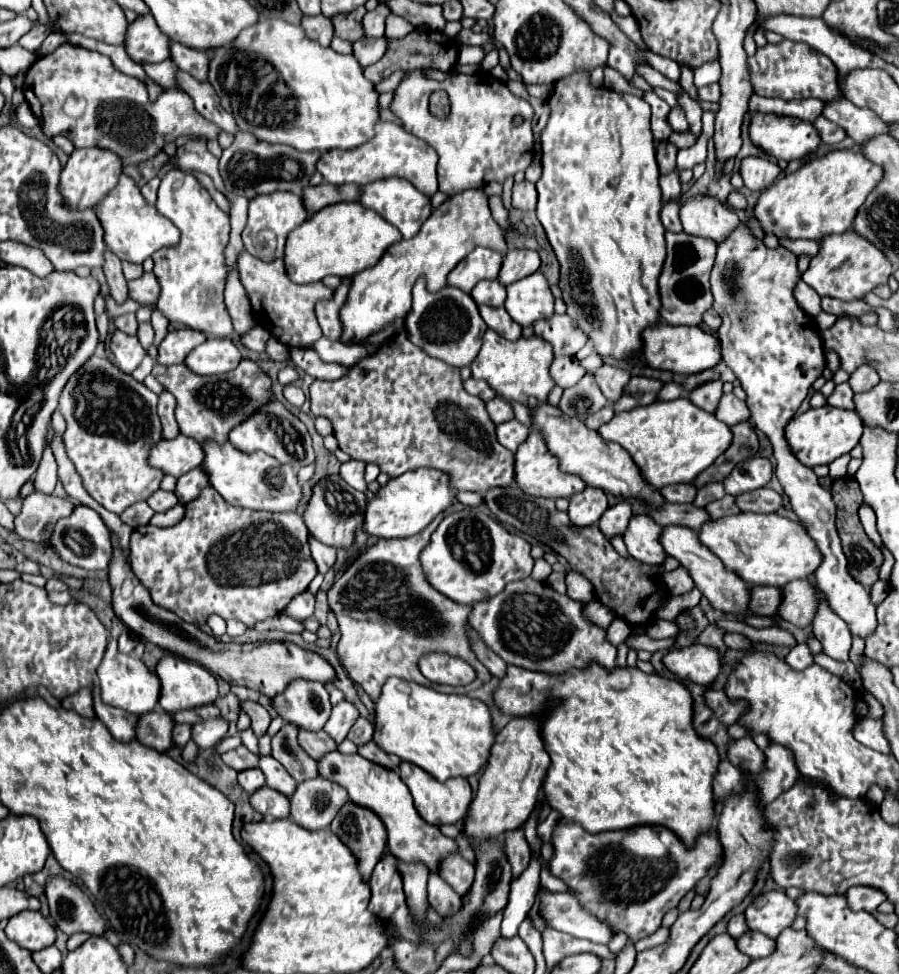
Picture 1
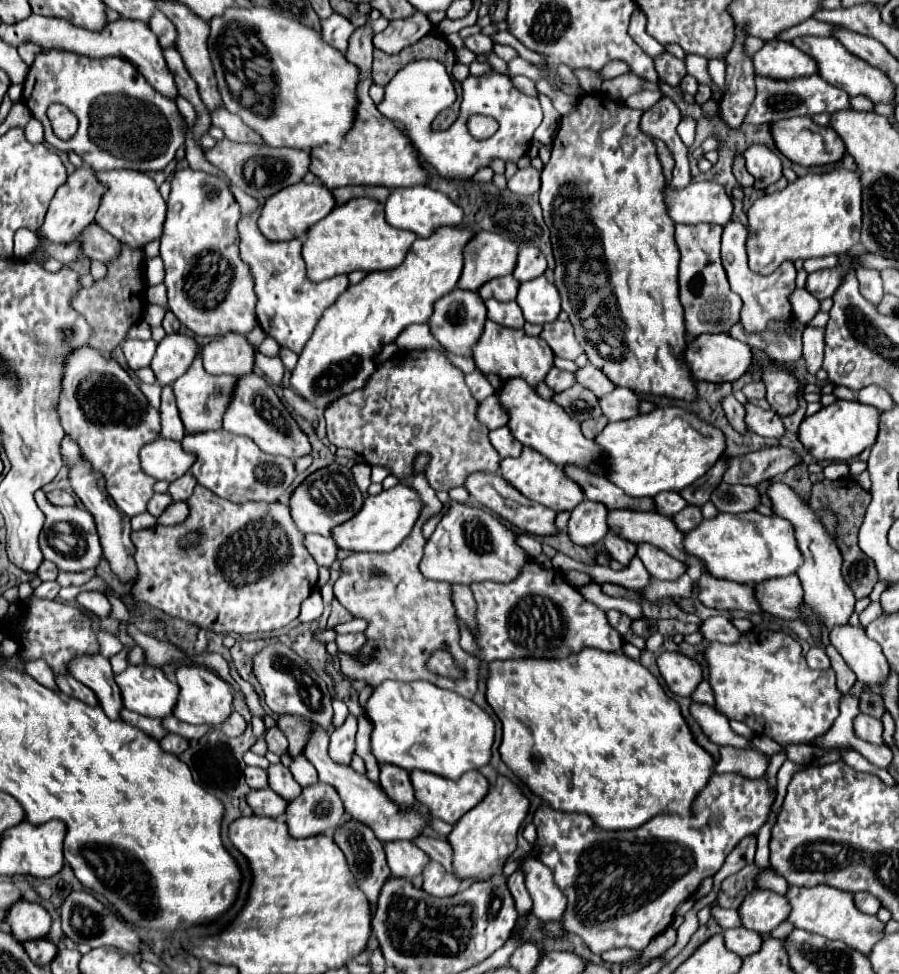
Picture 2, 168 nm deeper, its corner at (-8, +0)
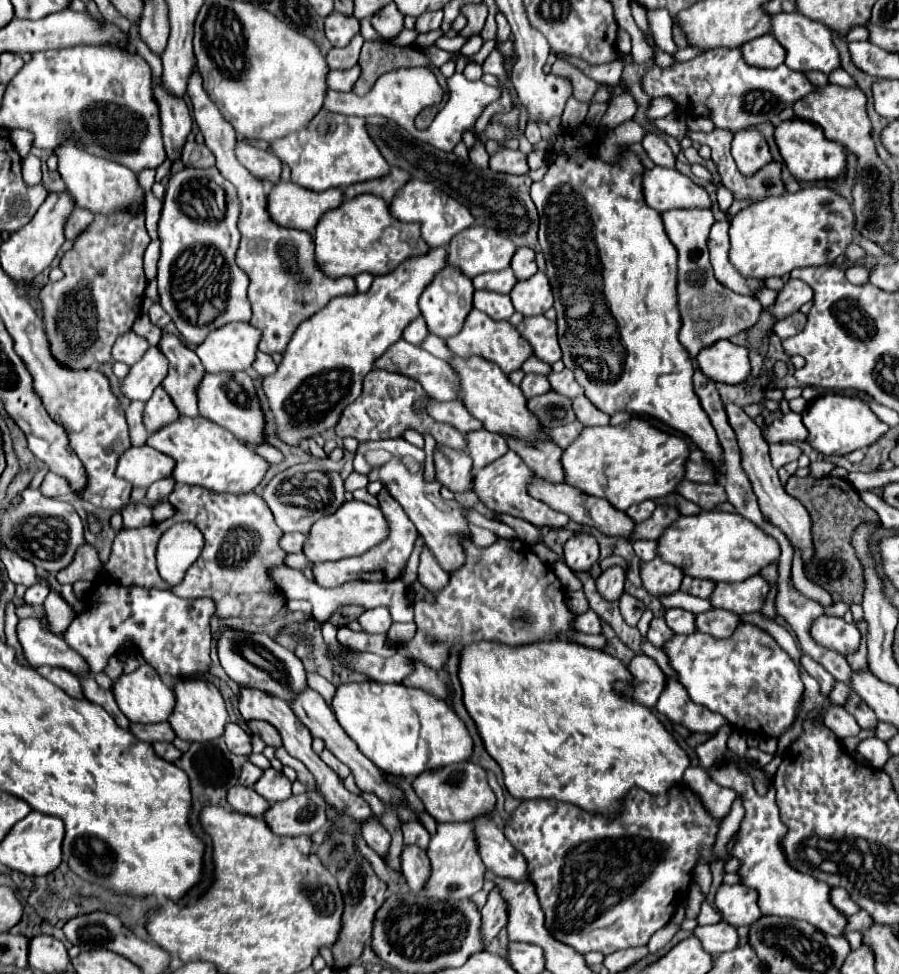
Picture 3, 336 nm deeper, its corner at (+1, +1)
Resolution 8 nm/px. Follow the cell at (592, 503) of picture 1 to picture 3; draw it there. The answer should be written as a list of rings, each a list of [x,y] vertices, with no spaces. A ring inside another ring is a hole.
[[[575,532],[565,542],[565,564],[575,572],[587,572],[599,558],[599,544],[589,532]]]

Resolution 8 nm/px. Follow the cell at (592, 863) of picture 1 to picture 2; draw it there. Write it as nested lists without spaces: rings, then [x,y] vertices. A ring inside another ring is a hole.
[[[713,773],[694,799],[692,815],[682,819],[672,813],[660,813],[652,817],[652,821],[630,831],[600,831],[586,813],[564,813],[542,803],[534,813],[538,837],[532,849],[538,859],[552,869],[554,883],[568,899],[562,929],[578,935],[596,955],[614,947],[642,951],[656,935],[666,931],[674,919],[676,907],[694,897],[706,877],[714,877],[720,871],[726,855],[738,845],[738,841],[756,833],[766,823],[774,797],[776,793],[768,791],[766,779],[750,781],[736,773]]]

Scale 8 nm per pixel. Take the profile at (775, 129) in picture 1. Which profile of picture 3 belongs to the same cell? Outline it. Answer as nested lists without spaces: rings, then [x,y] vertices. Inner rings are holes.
[[[793,118],[775,126],[775,142],[785,160],[789,172],[805,182],[811,180],[841,180],[845,174],[845,148],[837,142],[825,138],[823,130],[817,124]]]

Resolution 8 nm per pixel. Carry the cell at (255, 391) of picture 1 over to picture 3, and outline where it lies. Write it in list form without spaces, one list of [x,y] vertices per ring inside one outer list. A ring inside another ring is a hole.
[[[163,334],[159,348],[169,360],[169,374],[161,386],[167,390],[181,416],[199,416],[197,388],[203,380],[205,370],[197,354],[173,334]]]

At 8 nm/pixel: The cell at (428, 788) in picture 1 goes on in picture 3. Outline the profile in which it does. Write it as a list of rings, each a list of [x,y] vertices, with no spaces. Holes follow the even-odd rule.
[[[473,762],[453,764],[447,768],[427,770],[413,780],[413,790],[425,804],[425,810],[437,822],[471,822],[479,816],[491,814],[495,808],[495,794],[487,784],[487,774]]]

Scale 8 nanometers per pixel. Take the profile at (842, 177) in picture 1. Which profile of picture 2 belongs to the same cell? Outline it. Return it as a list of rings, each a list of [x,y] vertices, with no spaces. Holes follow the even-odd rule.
[[[834,169],[830,173],[810,173],[806,177],[800,177],[798,181],[790,183],[786,189],[762,195],[754,201],[754,205],[748,209],[748,265],[752,271],[760,275],[774,273],[784,261],[806,261],[806,259],[818,259],[828,255],[844,255],[858,247],[860,243],[860,227],[862,227],[862,183],[858,173],[846,171],[846,169]]]

